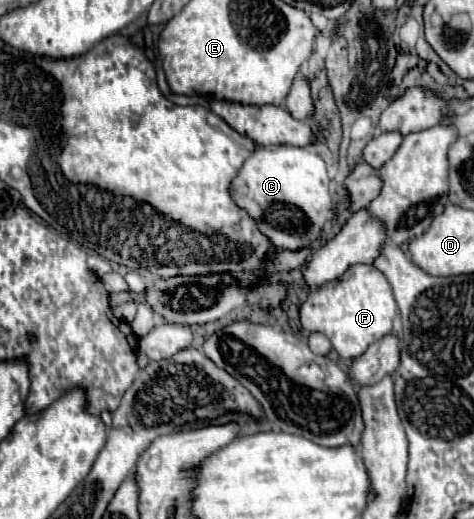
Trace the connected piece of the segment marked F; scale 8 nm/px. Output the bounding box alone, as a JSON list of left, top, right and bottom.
[300,264,396,360]

